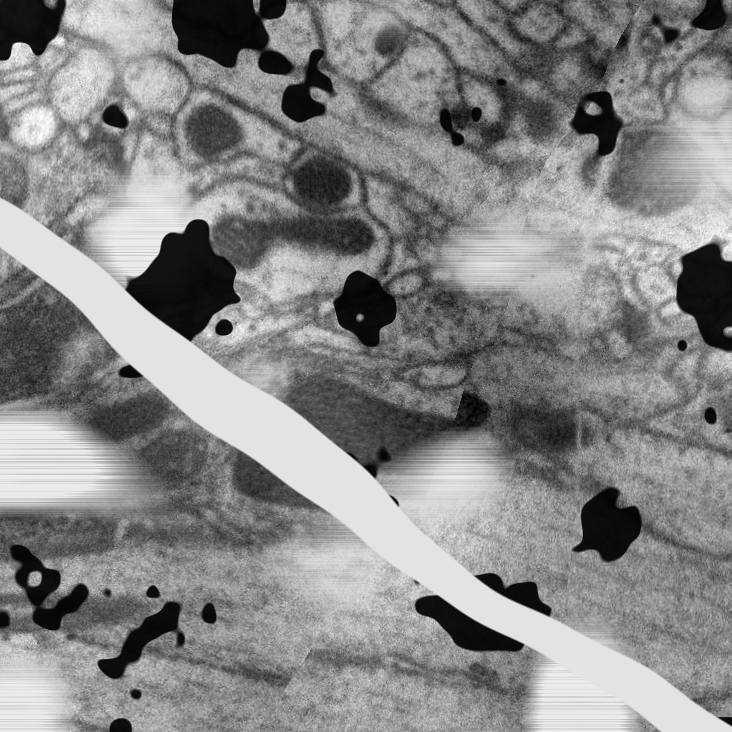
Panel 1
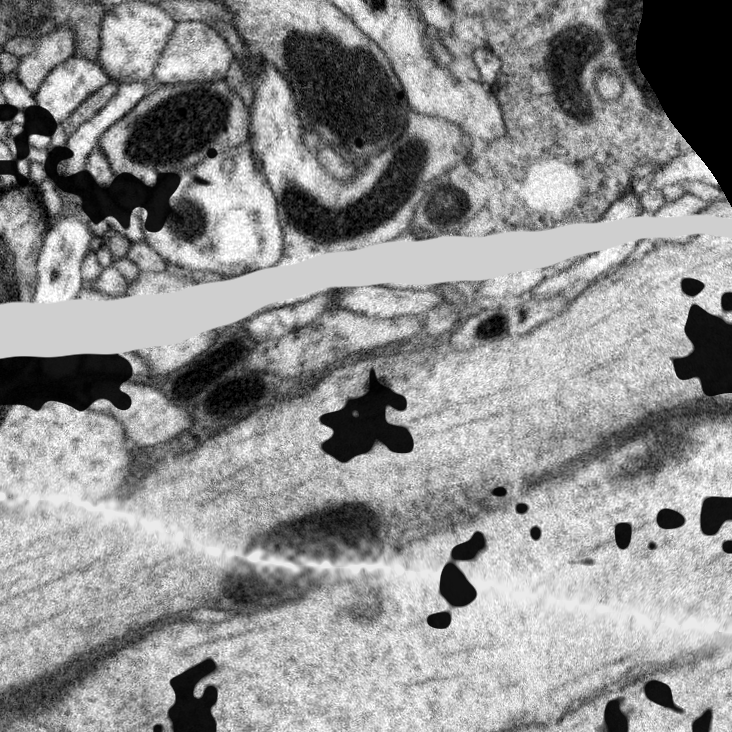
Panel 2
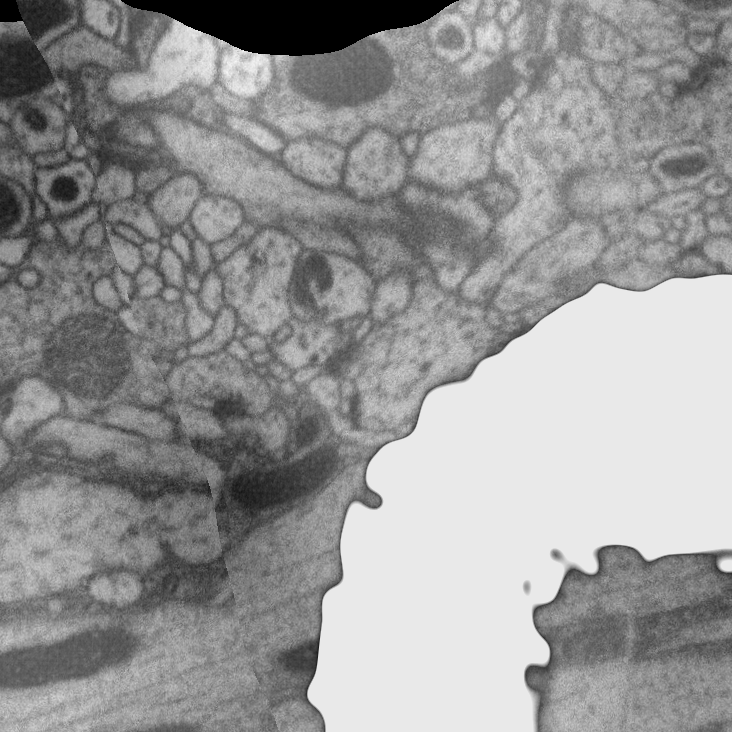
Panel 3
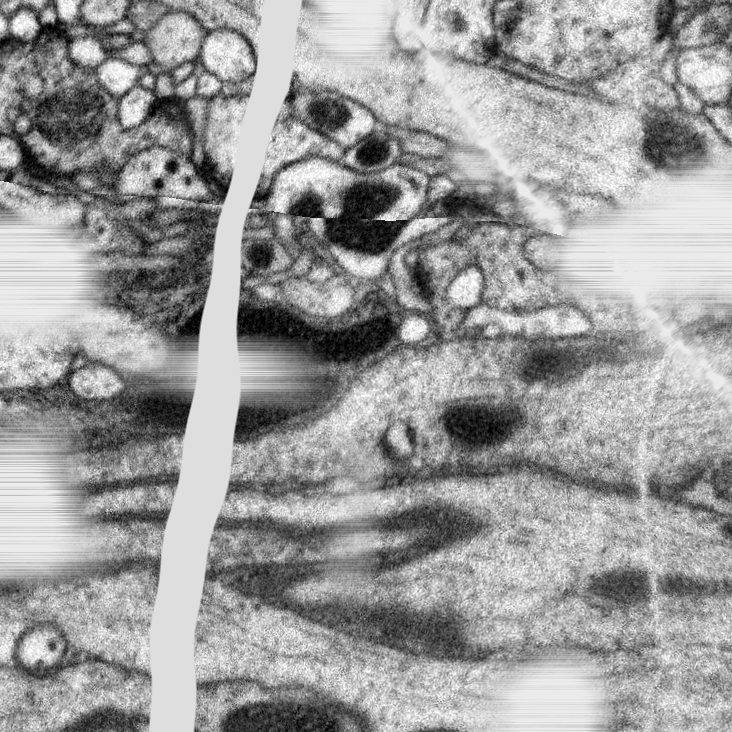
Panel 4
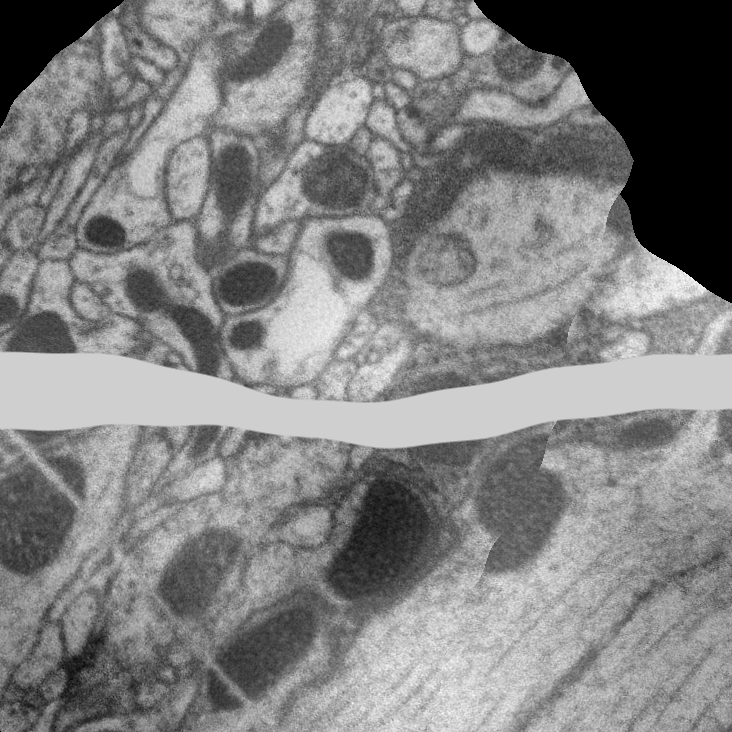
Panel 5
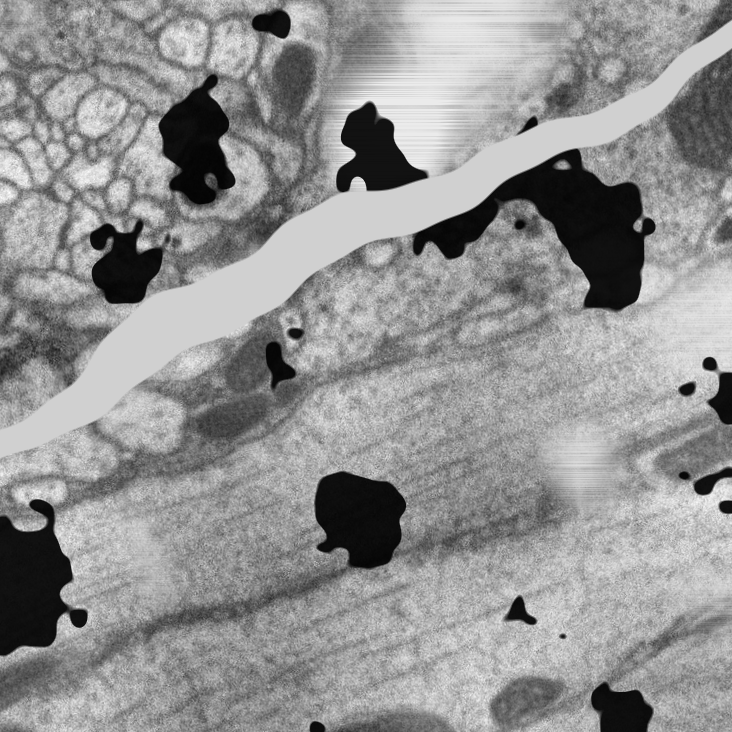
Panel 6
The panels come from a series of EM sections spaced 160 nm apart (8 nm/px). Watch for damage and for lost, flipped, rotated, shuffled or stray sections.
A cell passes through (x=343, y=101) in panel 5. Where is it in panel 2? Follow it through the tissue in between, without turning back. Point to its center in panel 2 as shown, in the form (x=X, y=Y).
(x=66, y=85)

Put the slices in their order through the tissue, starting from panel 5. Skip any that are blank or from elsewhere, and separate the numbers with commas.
5, 1, 4, 3, 6, 2

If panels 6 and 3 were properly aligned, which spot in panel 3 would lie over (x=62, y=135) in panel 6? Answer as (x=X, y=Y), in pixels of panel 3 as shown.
(x=186, y=230)

